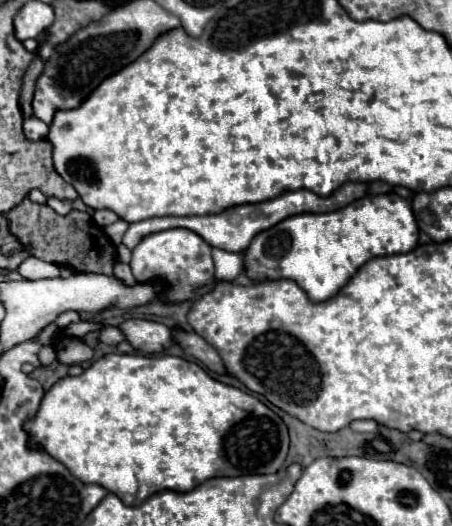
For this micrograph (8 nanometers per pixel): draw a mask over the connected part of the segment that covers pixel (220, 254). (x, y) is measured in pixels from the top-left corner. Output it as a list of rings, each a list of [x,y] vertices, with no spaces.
[[[214,247],[212,259],[214,259],[214,275],[218,281],[234,281],[244,269],[240,253],[230,253]]]

